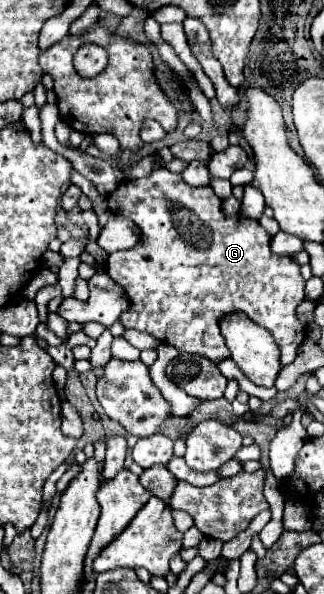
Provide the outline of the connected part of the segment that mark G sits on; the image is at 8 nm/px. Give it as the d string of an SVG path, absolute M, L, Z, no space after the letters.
M159 164L145 178L121 182L107 196L107 204L113 214L131 218L141 228L141 242L131 250L109 254L105 264L109 276L125 290L131 302L129 310L119 318L123 326L147 332L157 340L175 346L179 352L201 354L219 362L229 356L219 332L219 318L227 312L245 312L255 324L273 334L283 366L295 360L297 348L307 336L305 326L295 314L295 308L305 300L305 280L299 274L299 264L291 262L289 256L277 256L271 252L271 236L257 220L243 214L225 218L221 214L221 198L211 186L193 188L185 184L179 174L173 174Z

